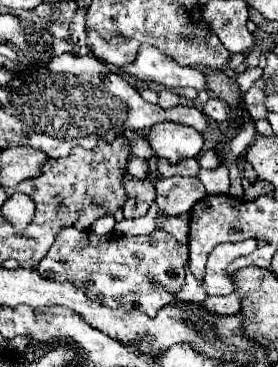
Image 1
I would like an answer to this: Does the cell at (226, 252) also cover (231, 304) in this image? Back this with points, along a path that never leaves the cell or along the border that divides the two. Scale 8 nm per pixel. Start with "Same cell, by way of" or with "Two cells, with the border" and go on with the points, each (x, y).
Two cells, with the border (208, 296), (227, 295), (232, 294), (236, 291)

